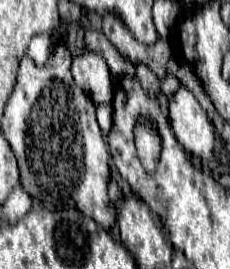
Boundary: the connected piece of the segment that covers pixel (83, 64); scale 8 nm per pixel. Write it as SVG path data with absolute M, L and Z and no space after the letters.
M83 51L71 61L75 83L91 97L95 105L109 103L109 71L101 53Z

